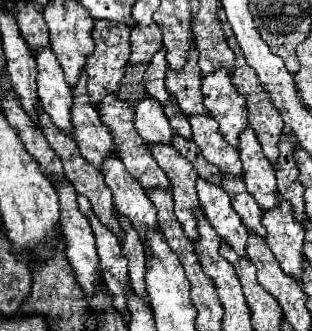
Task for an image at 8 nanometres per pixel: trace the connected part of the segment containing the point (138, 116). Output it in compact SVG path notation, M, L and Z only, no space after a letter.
M145 94L135 106L135 128L145 144L171 144L173 128L169 126L157 98Z

